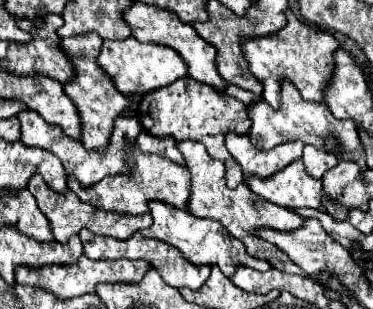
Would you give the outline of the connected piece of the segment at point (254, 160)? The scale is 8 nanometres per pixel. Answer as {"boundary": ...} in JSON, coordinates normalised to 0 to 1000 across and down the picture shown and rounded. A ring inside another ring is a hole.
{"boundary":[[[609,430],[609,489],[646,534],[657,573],[727,573],[732,560],[769,540],[780,521],[810,508],[815,466],[807,456],[769,460],[727,485],[684,482],[662,437]]]}

